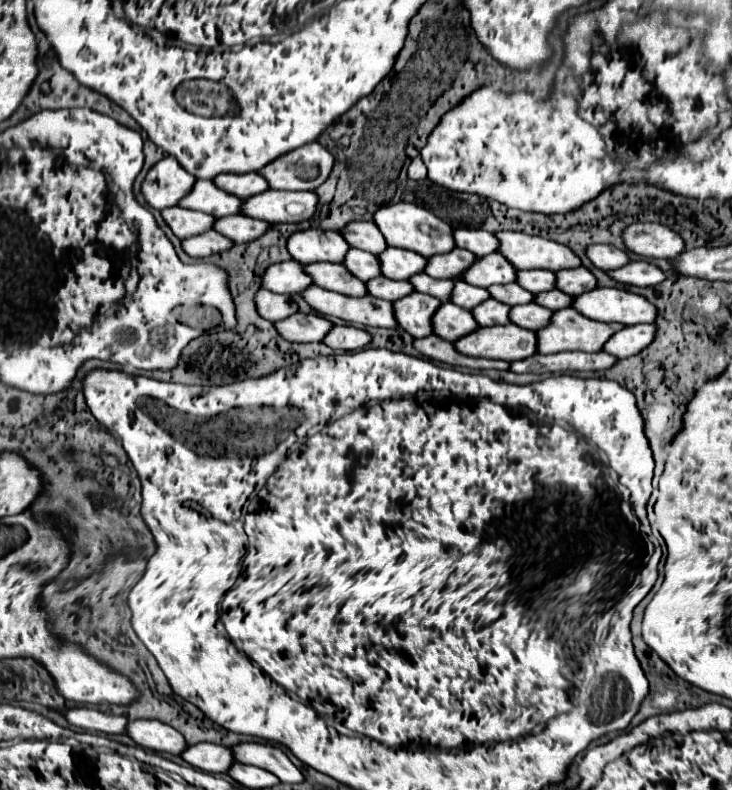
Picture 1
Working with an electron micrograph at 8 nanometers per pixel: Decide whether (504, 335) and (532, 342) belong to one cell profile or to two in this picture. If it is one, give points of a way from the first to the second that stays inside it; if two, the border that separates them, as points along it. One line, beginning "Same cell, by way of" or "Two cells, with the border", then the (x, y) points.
Same cell, by way of (532, 340)

